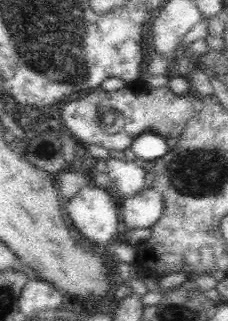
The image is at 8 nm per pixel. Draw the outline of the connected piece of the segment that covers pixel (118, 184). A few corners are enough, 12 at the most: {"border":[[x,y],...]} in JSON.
{"border":[[125,158],[102,159],[121,197],[144,189],[145,171]]}

